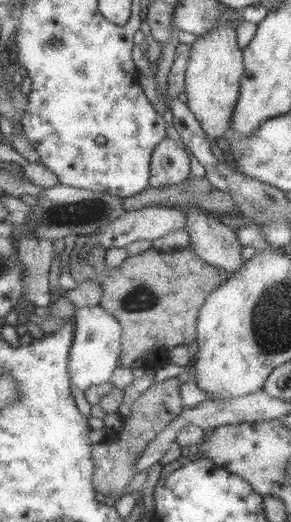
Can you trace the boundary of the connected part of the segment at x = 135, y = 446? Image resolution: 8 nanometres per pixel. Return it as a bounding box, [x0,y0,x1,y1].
[93,377,185,498]

